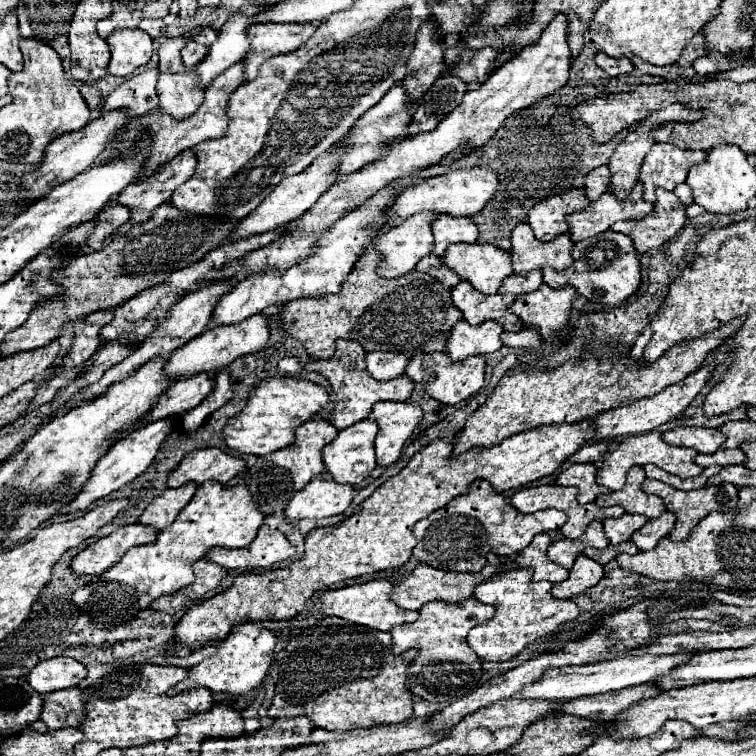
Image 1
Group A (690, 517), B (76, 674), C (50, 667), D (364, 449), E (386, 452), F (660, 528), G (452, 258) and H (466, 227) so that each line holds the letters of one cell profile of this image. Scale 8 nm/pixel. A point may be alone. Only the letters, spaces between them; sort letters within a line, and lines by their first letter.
A
B C
D
E
F
G
H

